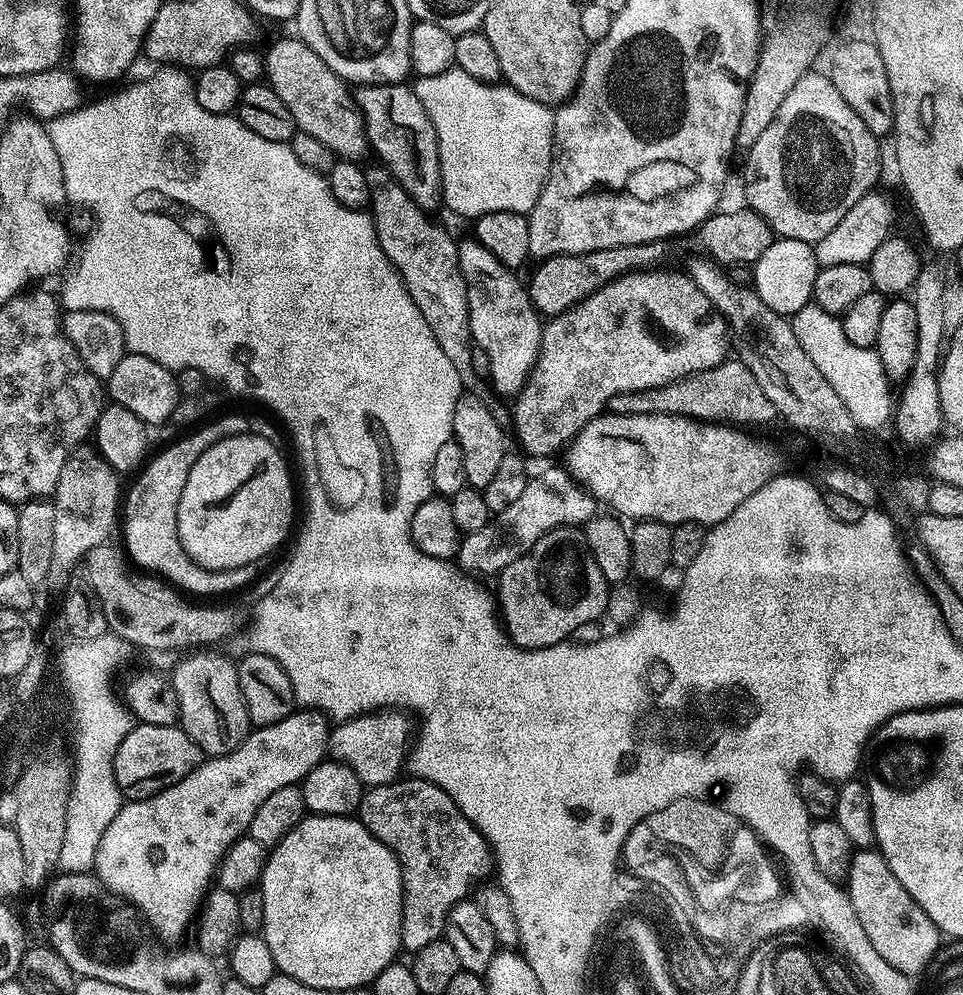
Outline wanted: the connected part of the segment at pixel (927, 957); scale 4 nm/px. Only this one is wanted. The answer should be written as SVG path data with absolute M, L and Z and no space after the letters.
M860 850L853 855L846 877L846 891L874 950L878 950L894 970L913 978L919 977L919 972L935 958L942 933L926 910L910 898L906 886L894 878L894 870L890 870L879 851Z

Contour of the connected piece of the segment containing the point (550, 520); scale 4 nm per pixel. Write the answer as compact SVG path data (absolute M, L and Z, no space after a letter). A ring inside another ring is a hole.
M567 467L544 468L529 479L526 490L506 510L495 513L482 530L467 533L460 541L458 564L469 574L481 577L495 577L514 558L518 558L527 548L551 528L563 526L583 526L597 515L598 501L587 488L580 487L569 474ZM496 540L500 545L496 548ZM484 575L484 576L483 576Z

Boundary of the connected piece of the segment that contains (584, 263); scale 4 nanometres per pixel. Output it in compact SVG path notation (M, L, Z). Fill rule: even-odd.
M660 242L651 244L635 244L634 246L618 246L610 250L598 250L587 252L577 256L549 256L541 260L535 266L536 273L532 281L527 281L528 297L532 299L532 305L537 312L551 318L562 314L567 308L579 304L585 297L597 291L602 285L608 284L617 276L623 276L625 272L633 270L649 269L659 265L664 256L665 245Z

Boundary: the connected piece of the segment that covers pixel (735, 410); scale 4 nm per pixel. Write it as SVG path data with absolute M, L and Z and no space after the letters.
M728 358L723 364L678 378L666 386L647 388L637 392L616 392L610 398L607 411L613 416L626 414L678 414L692 420L703 420L729 426L768 424L777 419L773 402L766 398L751 370L740 359Z

